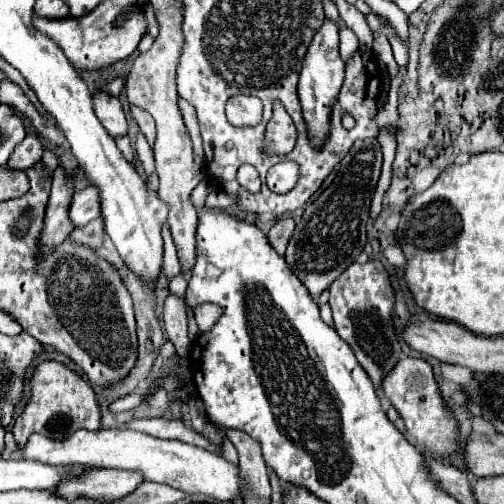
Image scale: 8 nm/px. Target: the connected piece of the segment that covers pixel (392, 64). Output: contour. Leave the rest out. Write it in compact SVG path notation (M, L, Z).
M384 34L374 37L372 51L387 67L390 79L397 77L399 66L394 59L391 45Z

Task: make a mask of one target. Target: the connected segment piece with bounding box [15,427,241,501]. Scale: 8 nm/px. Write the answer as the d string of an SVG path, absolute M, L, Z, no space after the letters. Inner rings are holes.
M127 427L97 429L97 431L79 429L65 439L49 439L41 433L33 433L23 447L15 449L15 455L19 459L35 459L53 467L83 465L83 467L111 467L111 469L139 471L147 481L167 483L187 493L203 493L223 501L231 501L235 495L241 495L239 467L231 465L219 455L201 447L193 447L189 443L179 443L175 439L171 441L159 439Z

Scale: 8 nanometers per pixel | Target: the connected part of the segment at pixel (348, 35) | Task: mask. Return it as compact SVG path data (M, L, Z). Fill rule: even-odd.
M343 27L343 31L341 31L341 57L345 59L345 63L351 59L349 55L351 55L353 51L357 51L357 49L359 49L359 43L357 43L355 33L349 31L347 27Z

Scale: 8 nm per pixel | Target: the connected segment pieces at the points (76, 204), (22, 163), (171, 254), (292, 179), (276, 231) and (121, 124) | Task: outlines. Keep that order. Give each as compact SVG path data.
M95 187L77 191L69 203L67 215L73 227L85 227L91 219L99 217L99 195L95 195Z
M25 137L13 151L11 159L7 161L9 169L17 169L17 171L27 171L33 165L37 165L41 161L43 155L43 147L41 141L37 137Z
M165 223L162 227L162 237L164 241L163 270L169 282L174 276L180 274L181 266L167 223Z
M281 161L273 165L267 173L267 185L275 193L285 193L289 191L291 185L297 183L299 177L299 167L295 161Z
M283 217L279 219L273 229L267 233L267 239L271 243L271 247L275 247L275 251L279 251L279 255L285 255L285 247L293 235L293 229L295 229L295 223L291 217Z
M95 91L93 93L93 109L95 109L95 115L101 119L101 123L109 135L117 137L117 135L127 133L125 111L123 111L117 97L113 97L105 91Z

